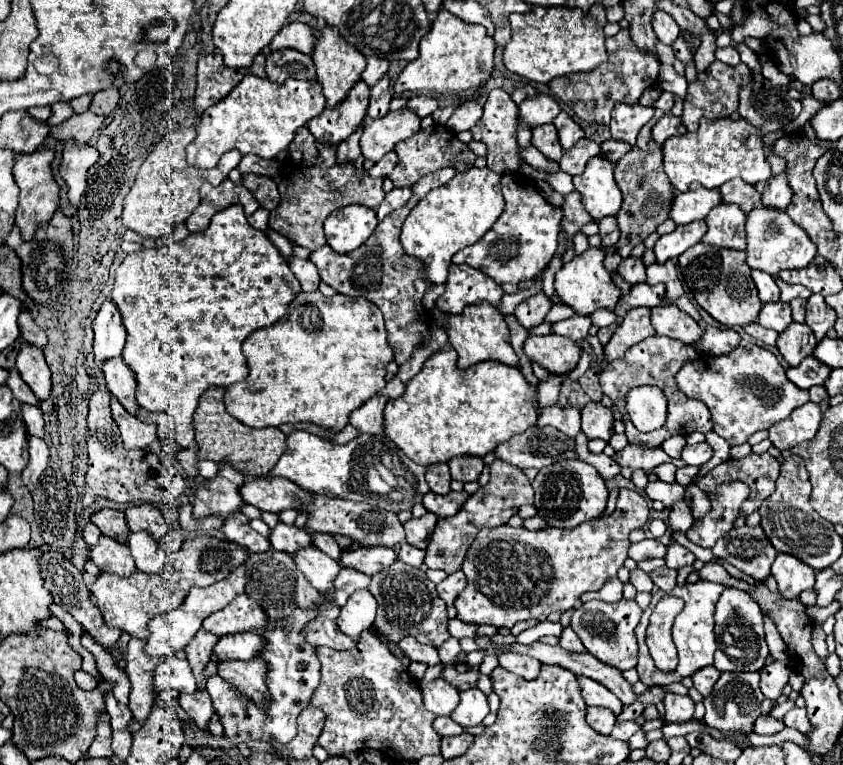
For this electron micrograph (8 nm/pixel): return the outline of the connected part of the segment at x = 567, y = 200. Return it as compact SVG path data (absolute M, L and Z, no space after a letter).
M574 191L574 193L570 193L570 195L564 197L562 209L564 209L562 227L564 227L566 233L568 233L568 247L572 247L572 239L570 239L570 237L572 237L576 231L580 231L580 227L584 227L586 223L590 223L592 217L590 217L590 215L584 211L584 207L580 205L580 195L578 195L578 191Z

